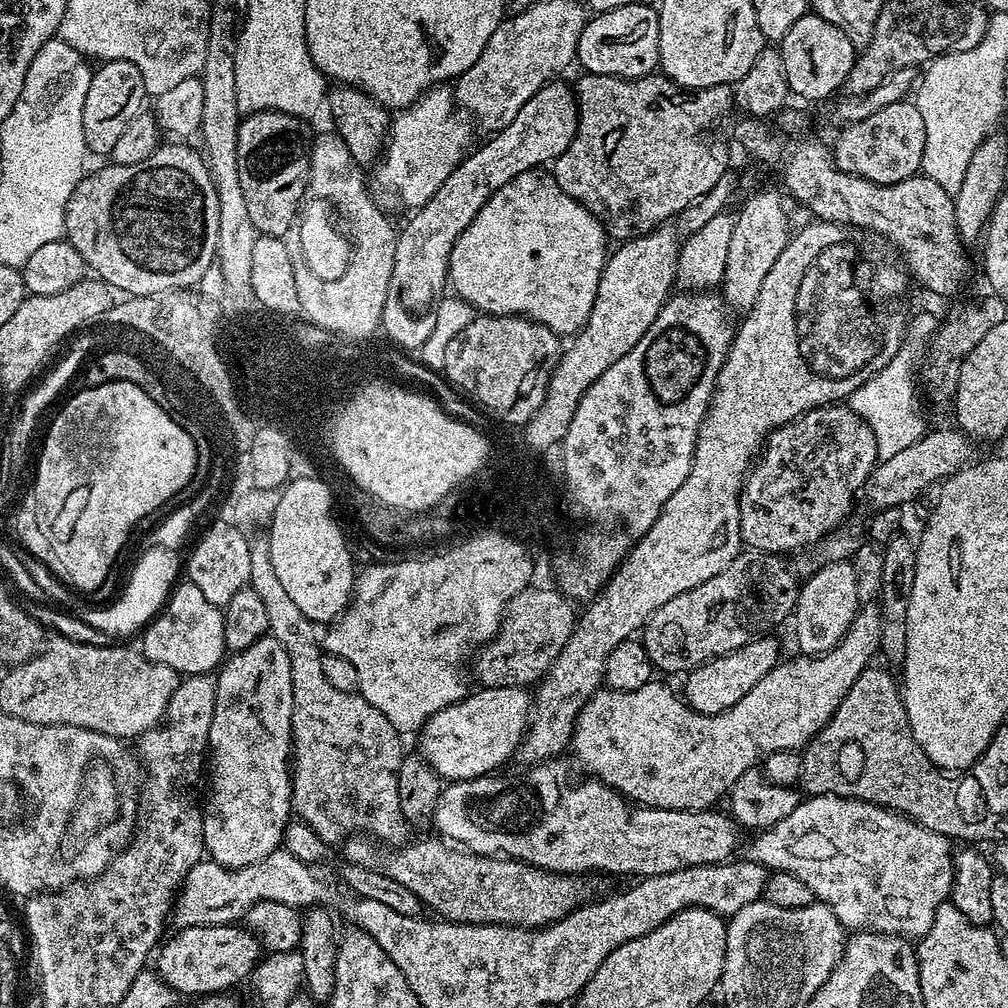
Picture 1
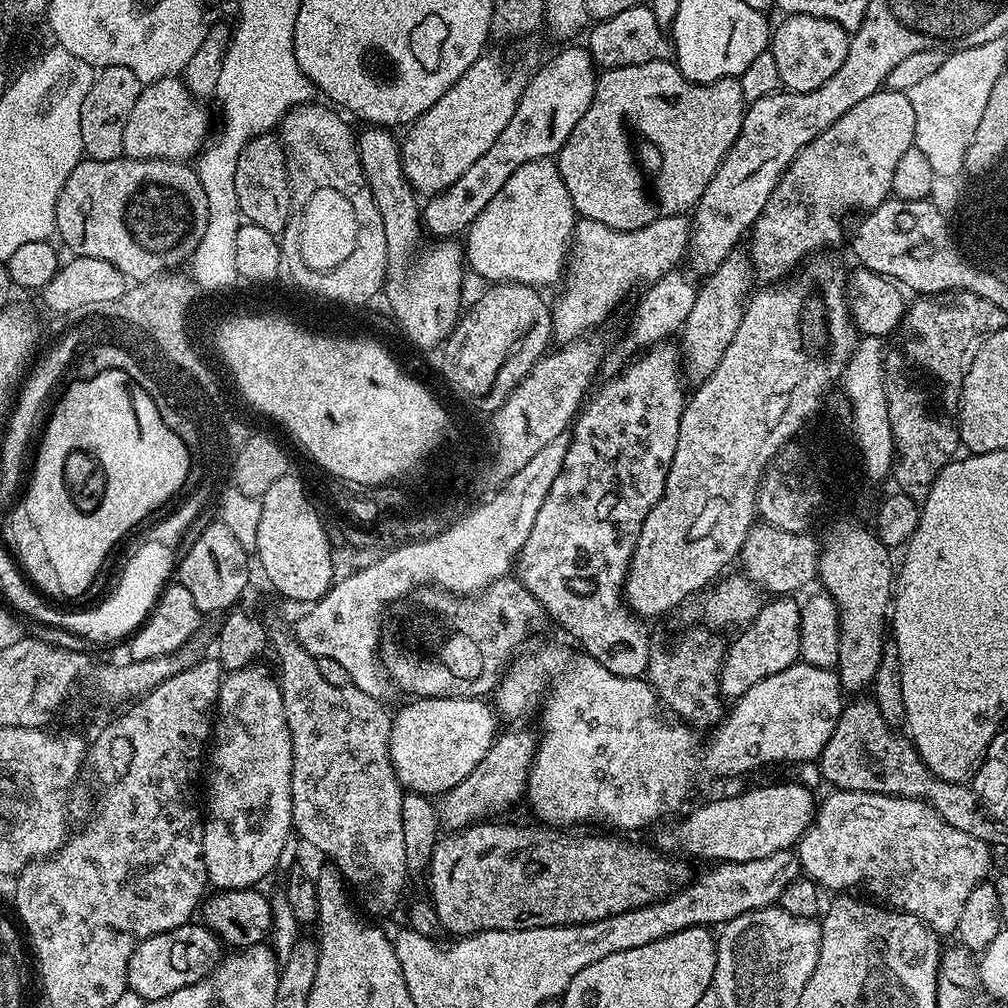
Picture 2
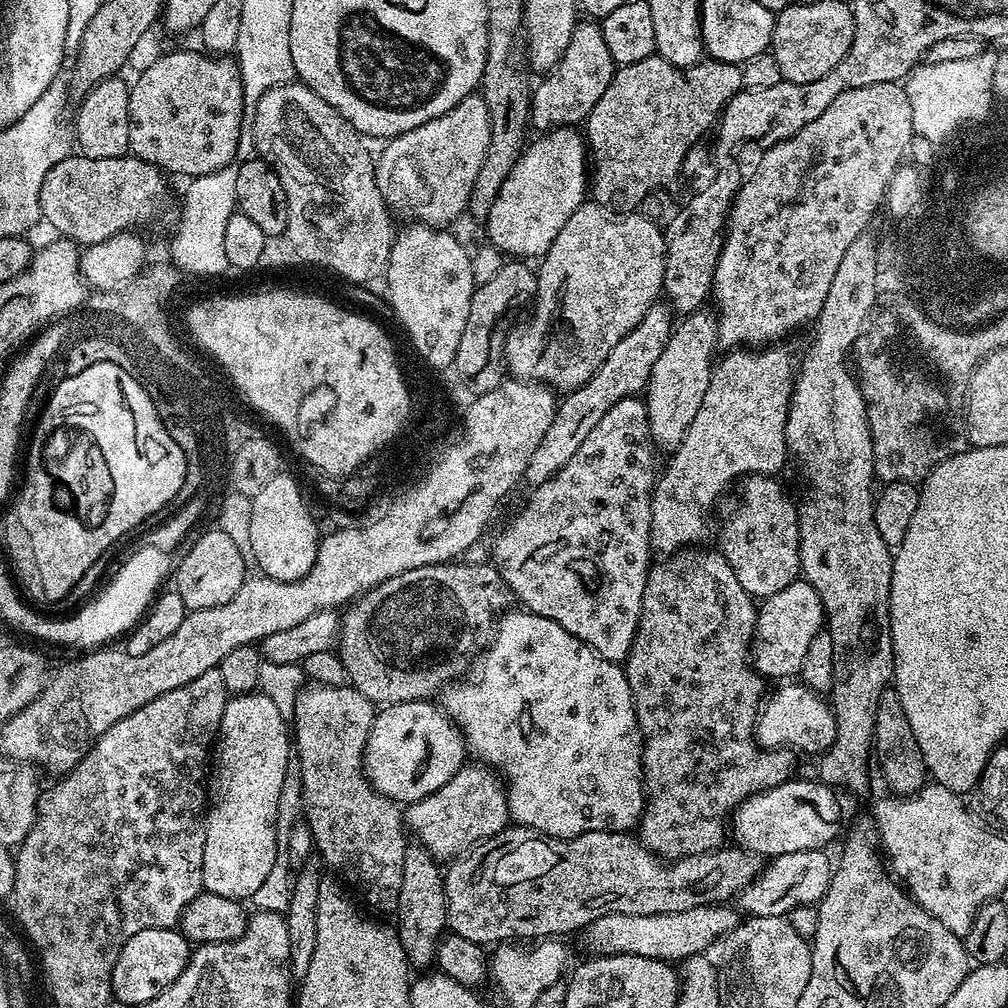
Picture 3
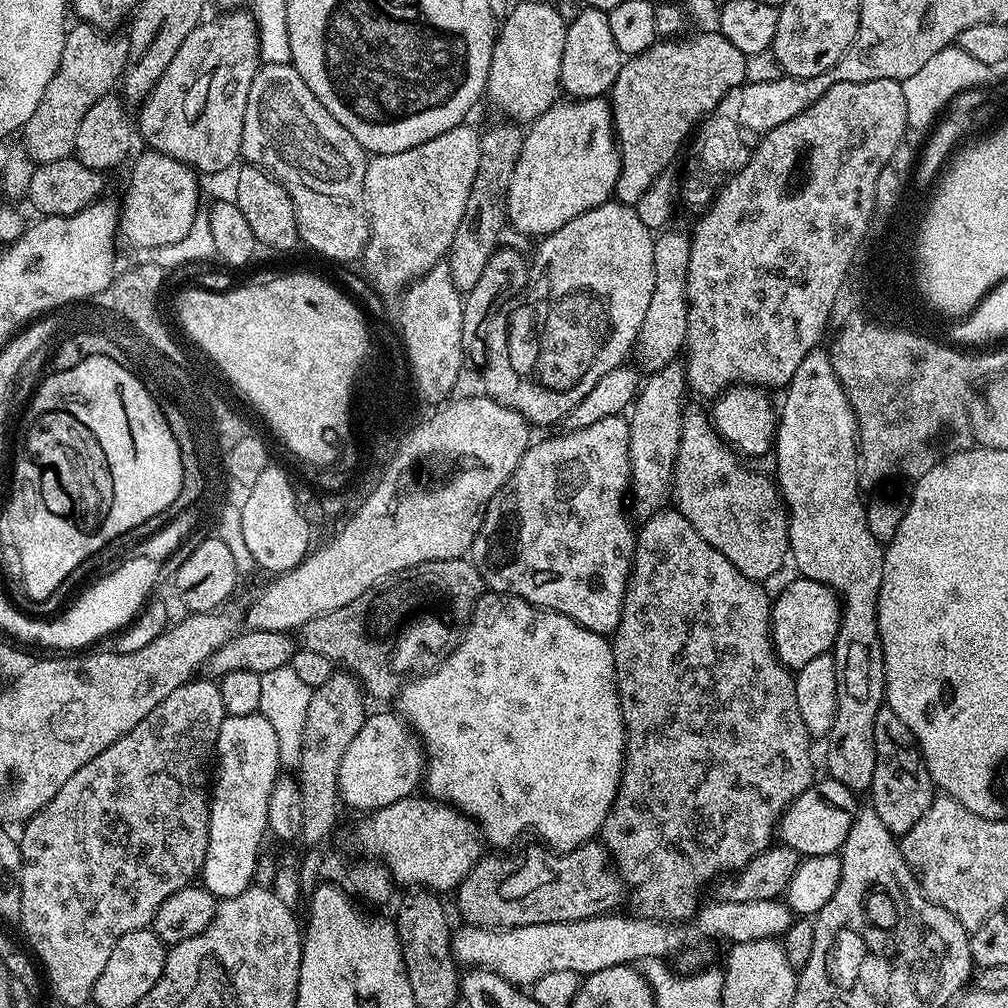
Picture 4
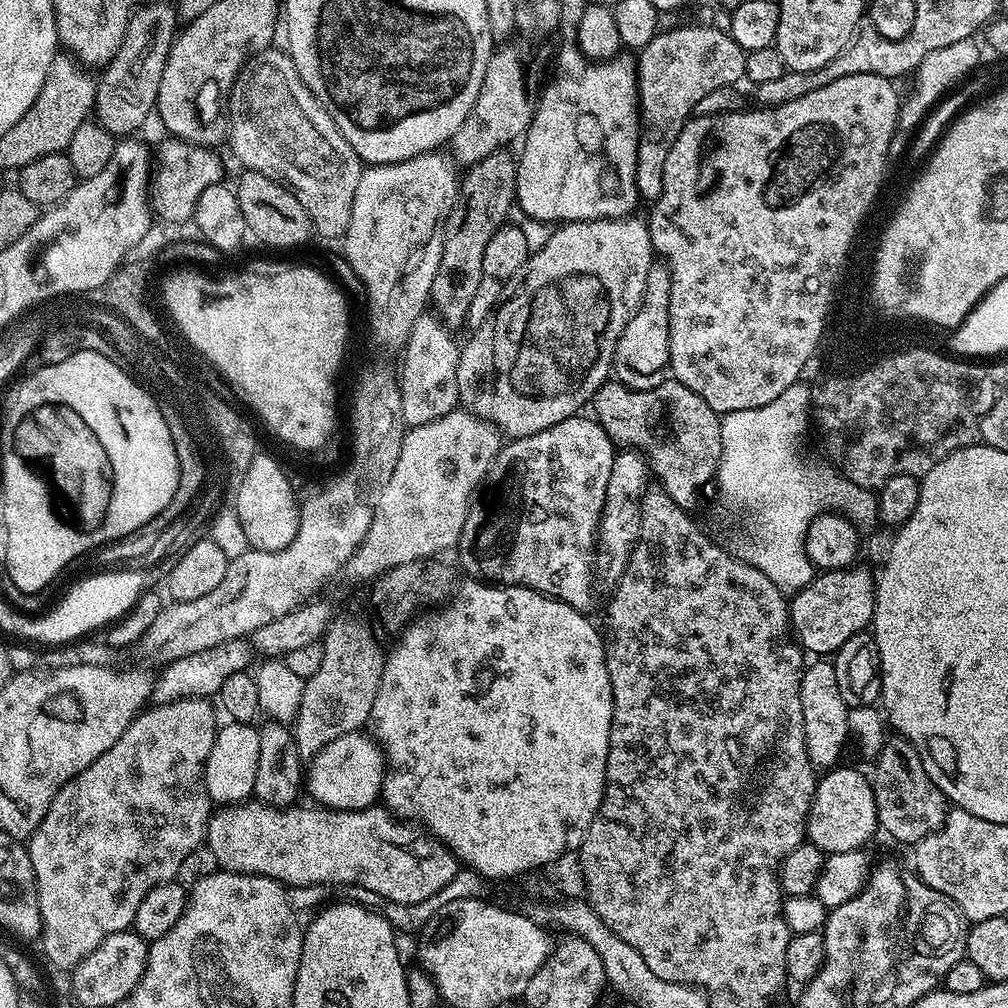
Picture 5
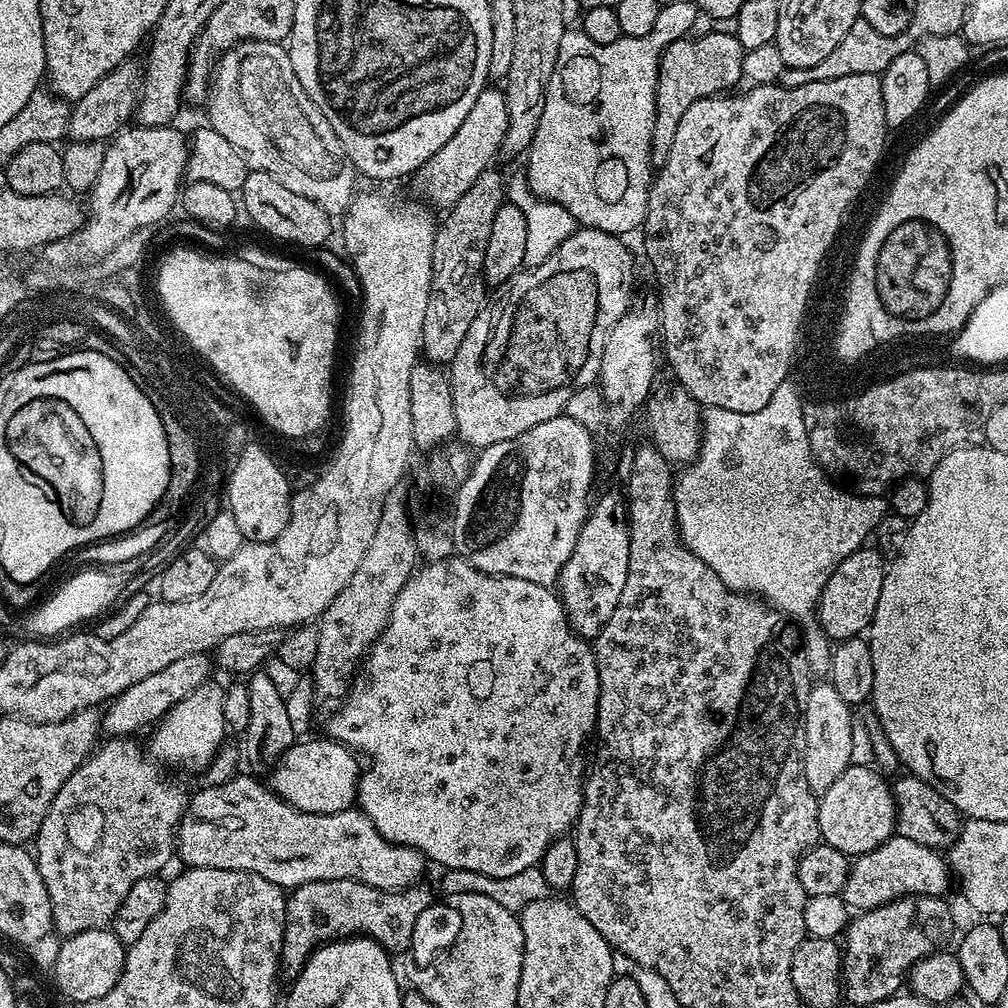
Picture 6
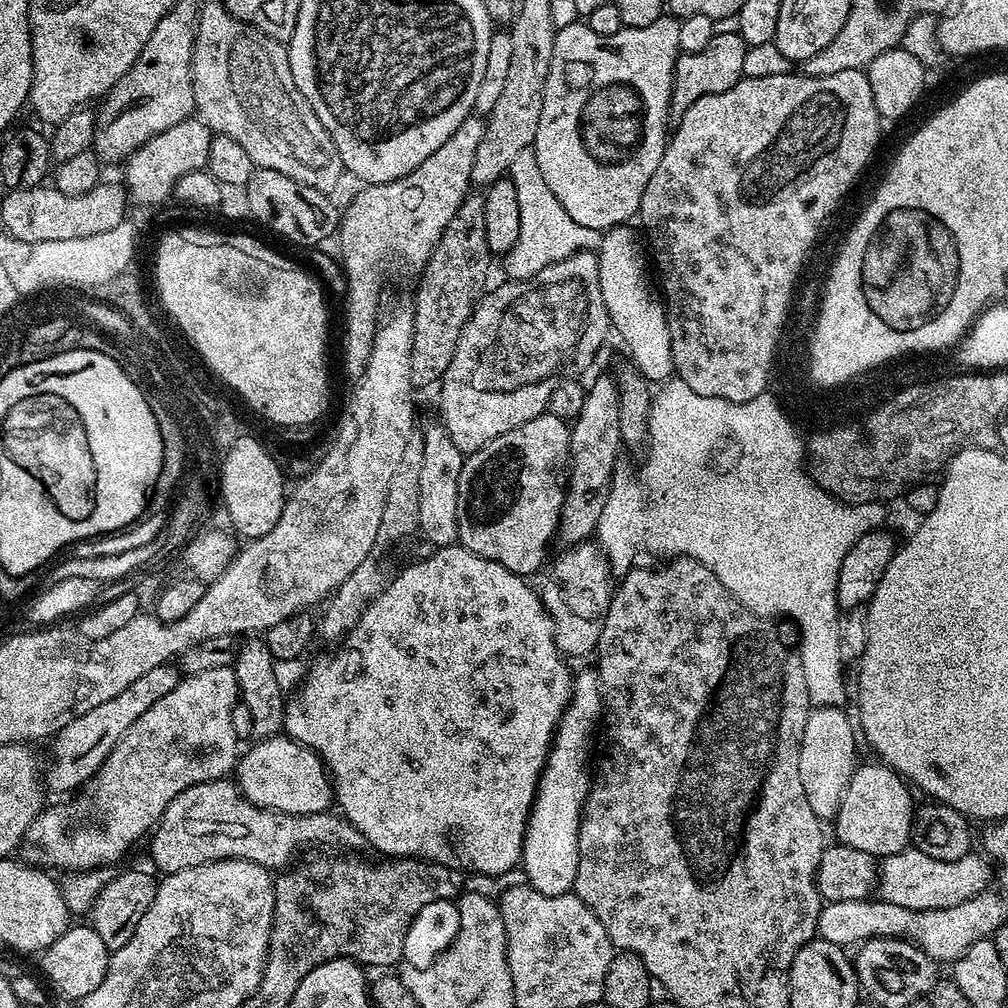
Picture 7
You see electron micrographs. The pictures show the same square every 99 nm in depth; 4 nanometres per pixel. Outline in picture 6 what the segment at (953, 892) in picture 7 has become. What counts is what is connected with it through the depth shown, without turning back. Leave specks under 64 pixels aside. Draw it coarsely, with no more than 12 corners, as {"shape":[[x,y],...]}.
{"shape":[[894,834],[851,861],[842,899],[880,908],[943,897],[950,865]]}

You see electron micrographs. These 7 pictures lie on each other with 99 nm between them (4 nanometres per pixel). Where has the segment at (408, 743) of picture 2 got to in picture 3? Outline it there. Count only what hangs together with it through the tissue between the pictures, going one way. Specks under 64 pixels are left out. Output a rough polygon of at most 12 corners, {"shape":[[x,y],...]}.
{"shape":[[439,703],[376,713],[364,747],[374,790],[407,806],[465,767]]}

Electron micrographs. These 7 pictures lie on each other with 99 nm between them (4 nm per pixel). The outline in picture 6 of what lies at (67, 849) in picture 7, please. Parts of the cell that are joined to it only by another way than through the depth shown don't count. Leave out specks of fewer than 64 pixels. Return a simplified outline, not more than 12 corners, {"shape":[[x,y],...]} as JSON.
{"shape":[[209,682],[151,729],[161,765],[203,773],[225,747],[224,688]]}

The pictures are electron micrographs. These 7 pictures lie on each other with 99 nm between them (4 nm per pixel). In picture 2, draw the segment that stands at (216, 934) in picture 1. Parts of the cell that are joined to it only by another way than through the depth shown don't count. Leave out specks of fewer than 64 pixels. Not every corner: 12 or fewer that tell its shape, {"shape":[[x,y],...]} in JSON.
{"shape":[[202,922],[146,938],[128,987],[144,1001],[206,978],[222,942]]}

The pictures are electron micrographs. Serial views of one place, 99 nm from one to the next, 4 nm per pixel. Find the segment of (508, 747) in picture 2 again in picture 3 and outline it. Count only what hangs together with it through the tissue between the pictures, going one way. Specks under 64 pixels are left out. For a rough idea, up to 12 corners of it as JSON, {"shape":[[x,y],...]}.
{"shape":[[459,768],[403,813],[415,843],[451,862],[509,827],[503,779]]}

